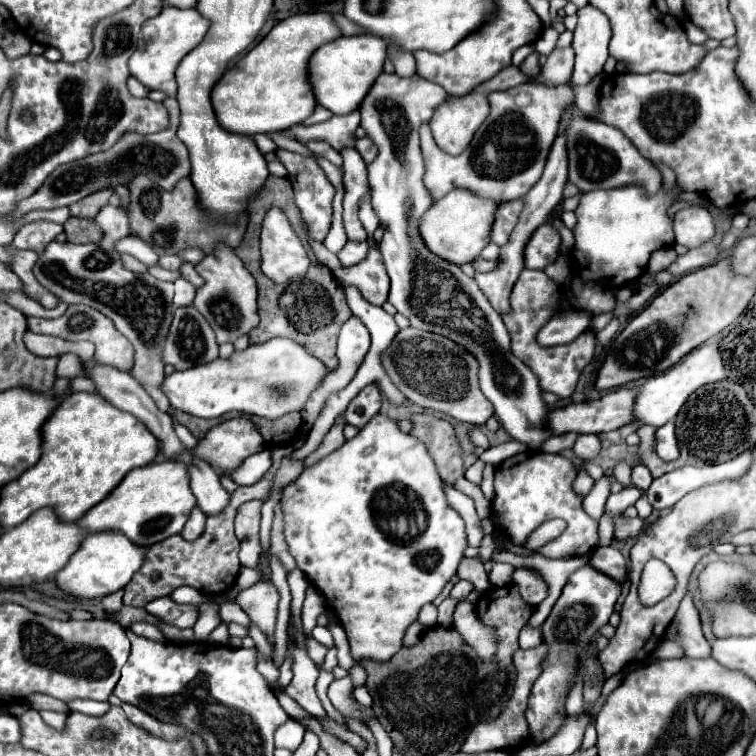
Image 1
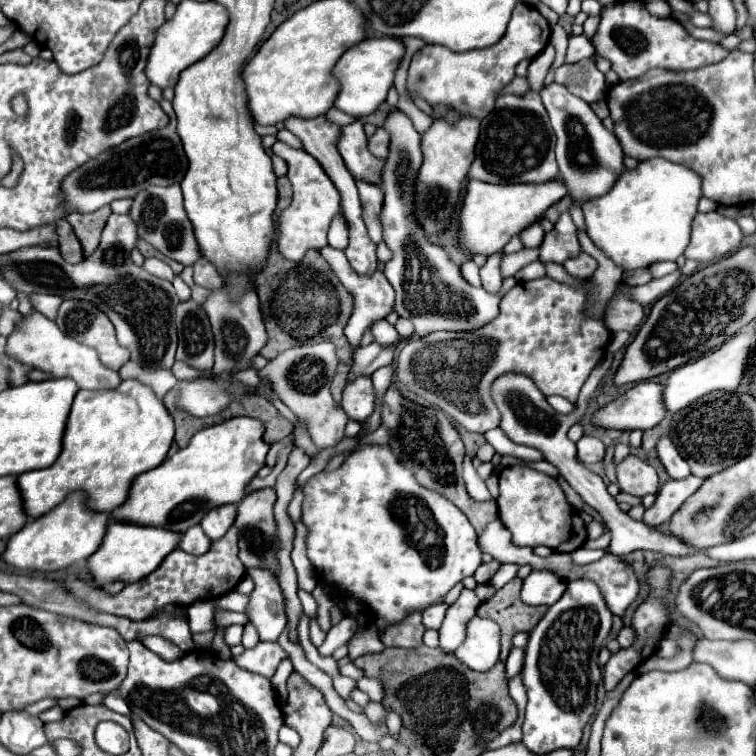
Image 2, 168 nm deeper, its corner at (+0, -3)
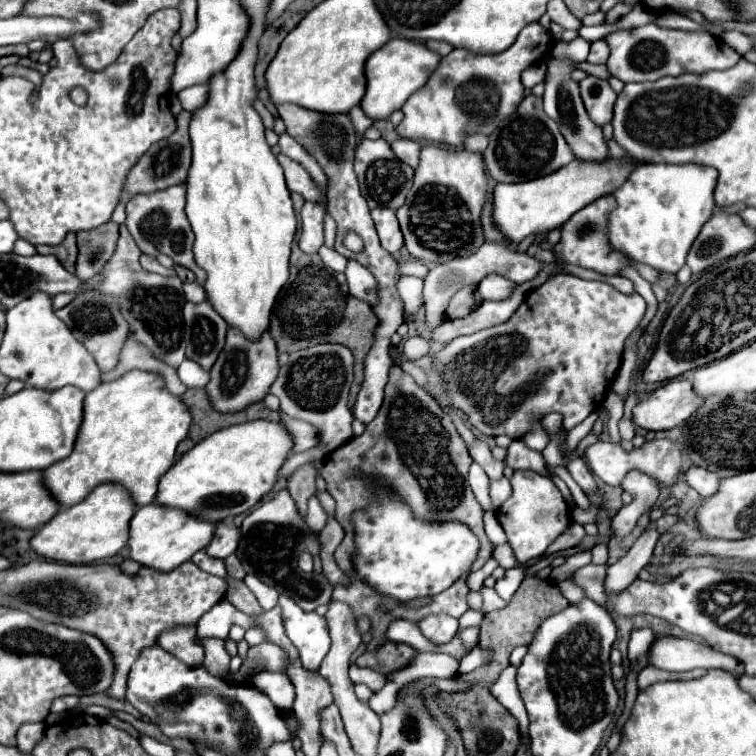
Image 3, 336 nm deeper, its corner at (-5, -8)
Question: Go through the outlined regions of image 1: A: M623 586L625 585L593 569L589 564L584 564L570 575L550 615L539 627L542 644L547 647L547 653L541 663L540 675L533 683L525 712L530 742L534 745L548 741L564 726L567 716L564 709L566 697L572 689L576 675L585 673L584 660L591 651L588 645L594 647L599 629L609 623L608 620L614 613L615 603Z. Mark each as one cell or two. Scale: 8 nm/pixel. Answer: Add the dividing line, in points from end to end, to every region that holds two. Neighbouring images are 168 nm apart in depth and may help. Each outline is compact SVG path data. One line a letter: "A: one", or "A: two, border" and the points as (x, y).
A: one

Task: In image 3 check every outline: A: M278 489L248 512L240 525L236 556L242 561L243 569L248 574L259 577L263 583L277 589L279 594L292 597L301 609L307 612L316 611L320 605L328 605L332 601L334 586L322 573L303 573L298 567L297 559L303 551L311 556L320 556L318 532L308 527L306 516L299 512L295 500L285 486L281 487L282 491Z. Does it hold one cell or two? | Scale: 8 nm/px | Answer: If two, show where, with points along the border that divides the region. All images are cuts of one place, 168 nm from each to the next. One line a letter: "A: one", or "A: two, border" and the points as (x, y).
A: one

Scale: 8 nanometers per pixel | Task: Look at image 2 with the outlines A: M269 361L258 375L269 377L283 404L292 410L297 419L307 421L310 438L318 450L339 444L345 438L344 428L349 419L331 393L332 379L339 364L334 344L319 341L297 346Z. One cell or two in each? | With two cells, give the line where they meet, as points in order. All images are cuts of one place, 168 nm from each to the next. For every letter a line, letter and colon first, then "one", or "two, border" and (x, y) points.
A: one

